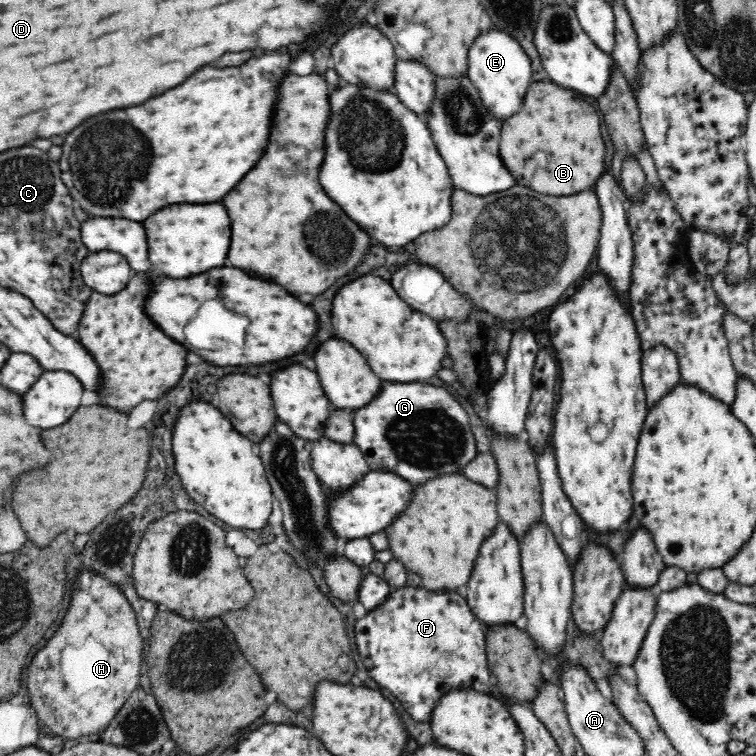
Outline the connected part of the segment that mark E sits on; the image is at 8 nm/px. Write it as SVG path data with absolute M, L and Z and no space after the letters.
M488 32L472 42L468 50L468 75L476 91L480 93L480 101L493 118L502 123L506 118L520 112L524 104L524 96L528 93L532 66L526 52L520 48L516 40L512 40L504 32Z

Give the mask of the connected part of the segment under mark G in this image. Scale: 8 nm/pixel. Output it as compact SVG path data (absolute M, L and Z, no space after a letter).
M386 384L380 396L368 406L356 412L355 446L364 452L370 469L376 472L396 472L408 482L420 486L428 480L440 478L444 474L462 474L473 460L479 456L476 440L470 430L468 413L462 404L446 389L420 384Z

